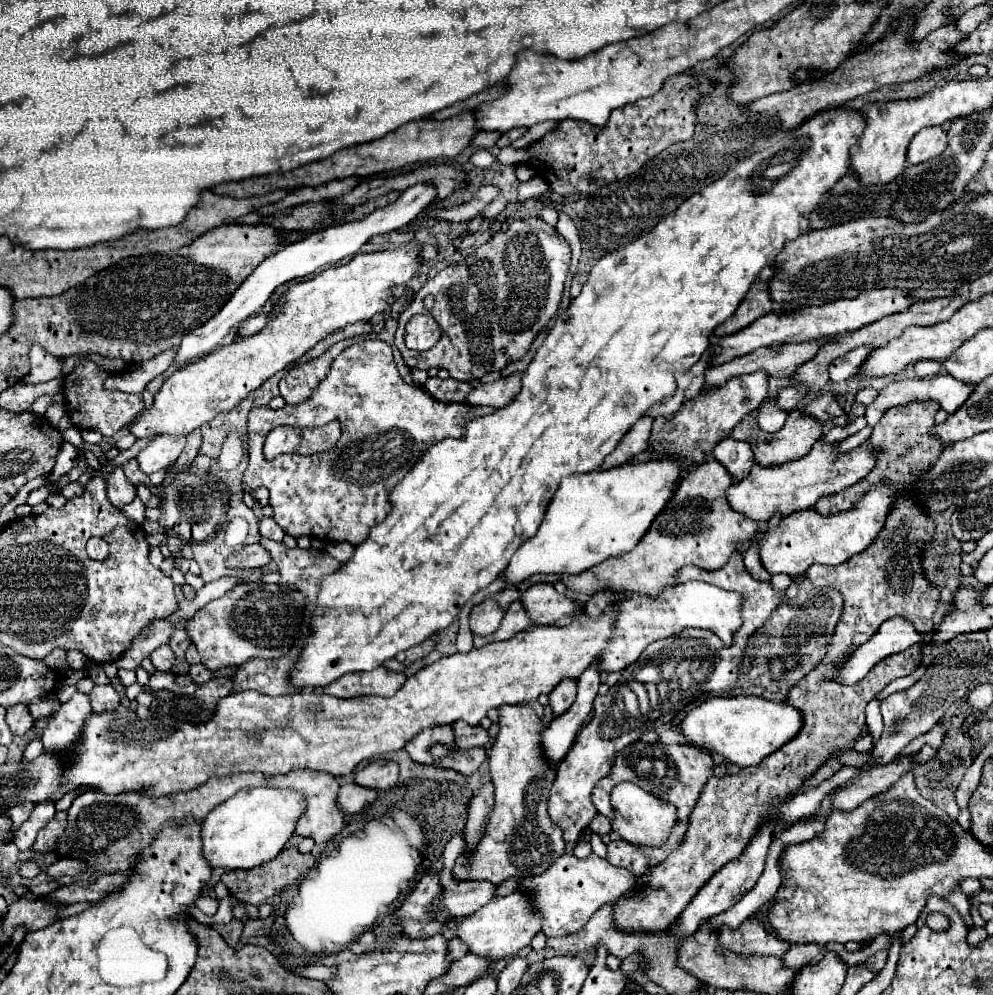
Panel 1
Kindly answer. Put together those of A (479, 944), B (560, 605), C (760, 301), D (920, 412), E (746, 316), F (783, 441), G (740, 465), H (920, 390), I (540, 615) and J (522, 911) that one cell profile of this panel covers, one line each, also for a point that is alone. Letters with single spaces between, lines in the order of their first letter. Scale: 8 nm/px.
A J
B I
C E
D
F
G
H

